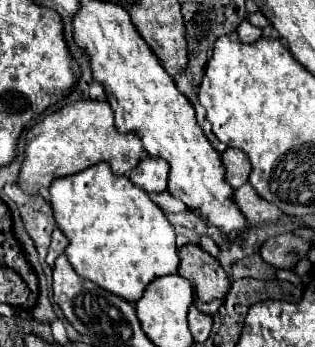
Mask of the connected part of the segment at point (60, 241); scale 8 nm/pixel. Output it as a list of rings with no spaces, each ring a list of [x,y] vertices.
[[[55,229],[51,235],[51,245],[49,245],[49,253],[47,253],[47,263],[51,267],[53,267],[55,259],[65,251],[65,247],[67,247],[67,237],[59,229]]]

